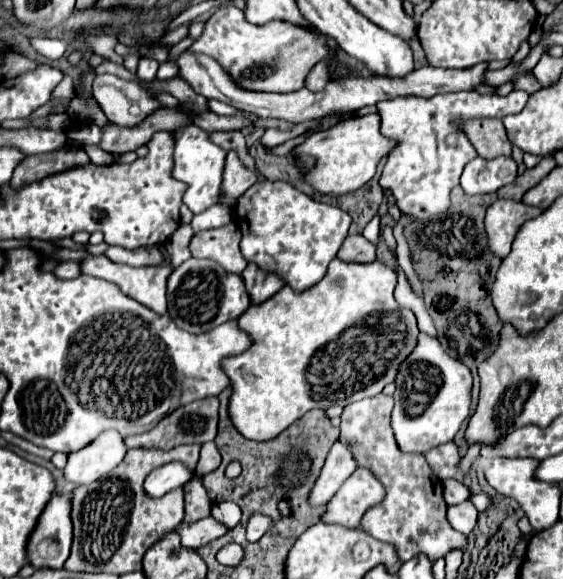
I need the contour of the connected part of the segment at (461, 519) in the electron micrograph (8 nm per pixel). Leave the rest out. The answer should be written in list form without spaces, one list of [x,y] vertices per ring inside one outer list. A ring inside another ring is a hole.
[[[465,500],[463,504],[451,506],[447,510],[447,518],[449,518],[449,524],[455,530],[459,530],[459,532],[463,532],[467,536],[477,524],[477,508],[473,506],[471,500]]]

